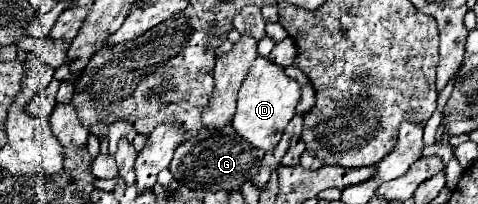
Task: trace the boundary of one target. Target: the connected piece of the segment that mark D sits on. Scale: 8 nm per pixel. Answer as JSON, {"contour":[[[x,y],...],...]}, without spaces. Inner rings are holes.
{"contour":[[[258,56],[238,92],[238,106],[232,118],[232,128],[254,148],[268,152],[278,144],[282,130],[296,114],[298,100],[300,100],[300,84],[288,78],[282,72],[282,68],[276,66],[274,62]]]}

